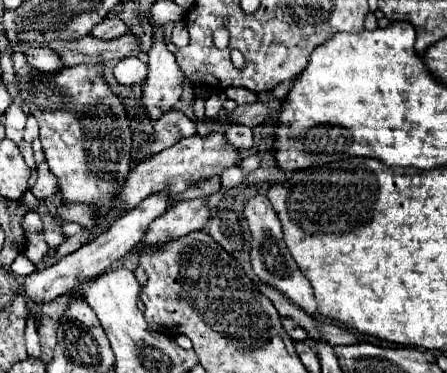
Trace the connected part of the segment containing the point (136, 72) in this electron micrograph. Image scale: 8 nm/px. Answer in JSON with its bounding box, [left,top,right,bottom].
[114,57,148,85]

